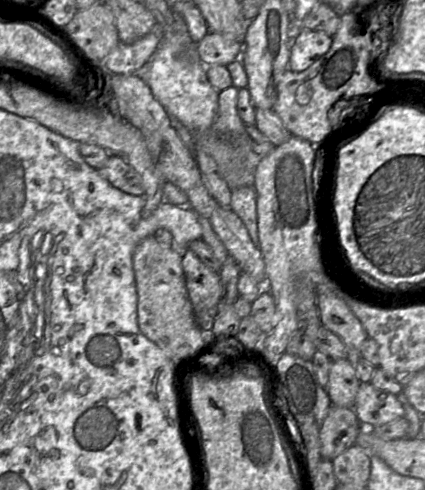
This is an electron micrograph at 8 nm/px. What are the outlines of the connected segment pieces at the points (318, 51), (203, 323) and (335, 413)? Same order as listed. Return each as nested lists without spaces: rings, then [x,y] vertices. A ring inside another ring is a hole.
[[[300,29],[290,51],[289,69],[302,72],[323,57],[333,39],[321,31]]]
[[[182,252],[182,268],[195,321],[203,332],[211,332],[221,297],[219,272],[209,269],[194,252]]]
[[[332,405],[319,431],[322,460],[332,461],[355,444],[361,423],[353,408]]]

